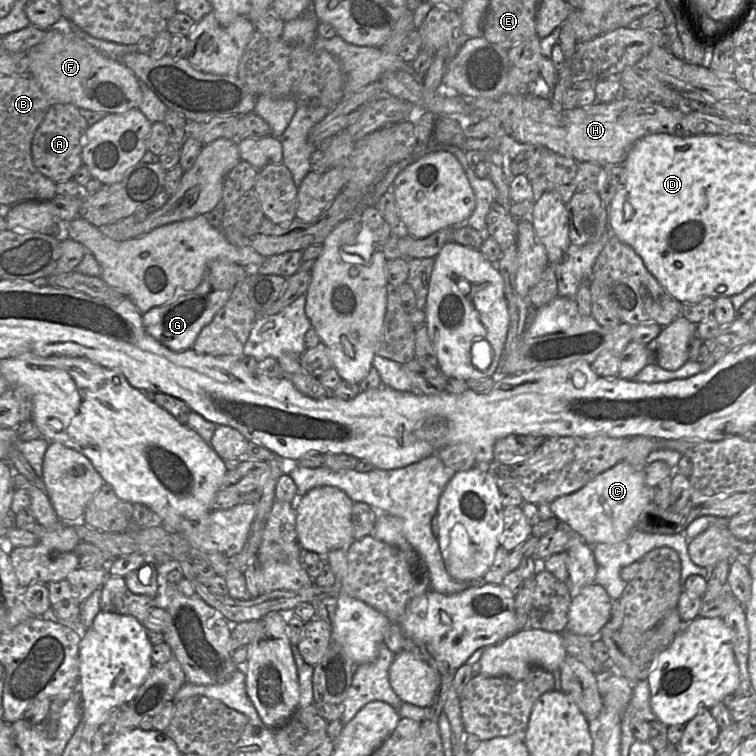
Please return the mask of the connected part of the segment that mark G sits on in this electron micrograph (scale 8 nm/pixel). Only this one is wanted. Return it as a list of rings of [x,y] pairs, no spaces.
[[[226,259],[209,261],[202,282],[194,290],[142,314],[145,330],[172,351],[191,349],[203,327],[211,322],[218,310],[228,301],[235,285],[246,276],[246,269],[237,263]]]

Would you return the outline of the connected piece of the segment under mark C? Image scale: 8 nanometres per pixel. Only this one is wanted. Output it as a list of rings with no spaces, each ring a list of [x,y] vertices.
[[[624,460],[600,473],[579,490],[556,498],[550,503],[550,509],[560,522],[566,523],[585,543],[593,546],[598,543],[618,543],[626,539],[635,529],[642,510],[651,501],[653,488],[645,482],[644,466],[633,466]]]

